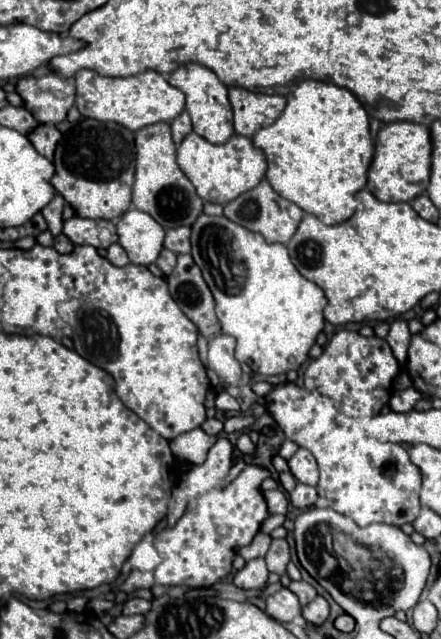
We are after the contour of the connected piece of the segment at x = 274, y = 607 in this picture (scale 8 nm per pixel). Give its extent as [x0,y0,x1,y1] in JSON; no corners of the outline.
[266,587,302,621]

